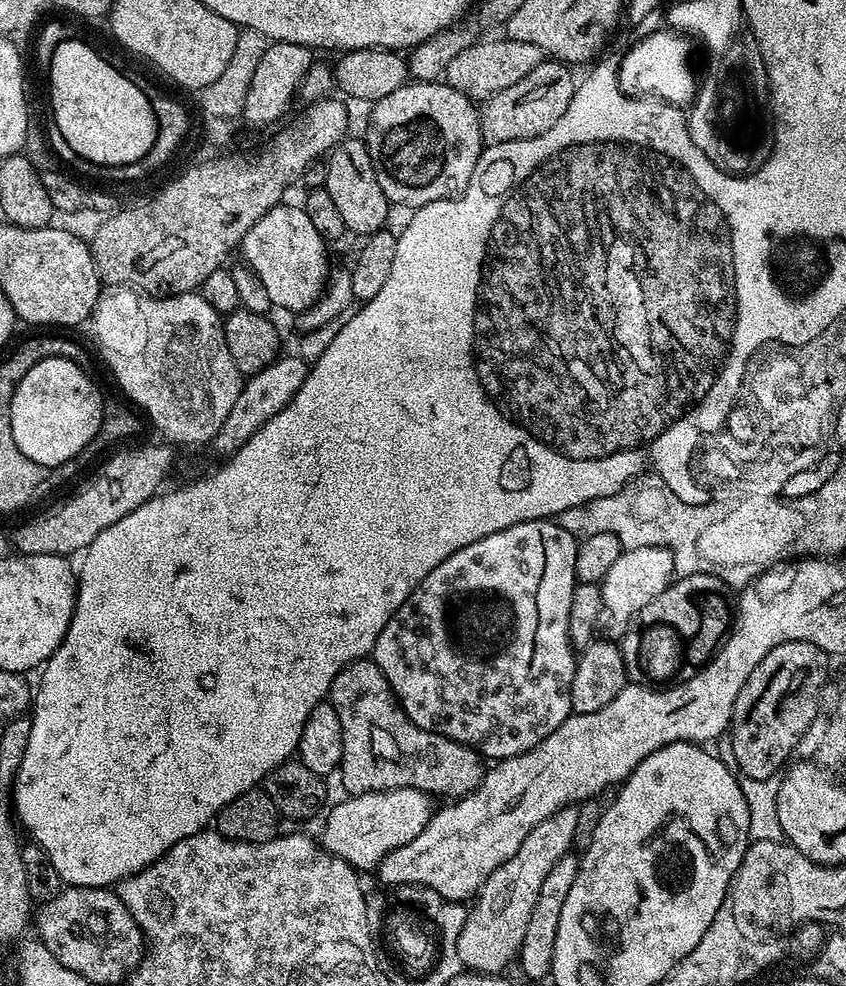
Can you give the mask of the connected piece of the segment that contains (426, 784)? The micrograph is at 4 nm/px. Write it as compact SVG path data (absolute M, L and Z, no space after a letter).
M371 658L347 664L335 676L334 682L331 683L328 702L334 706L342 725L343 758L340 769L345 790L353 796L361 796L367 792L385 792L395 788L416 788L433 798L463 798L469 792L473 792L484 779L486 768L485 765L480 765L480 753L467 744L456 744L436 732L422 730L409 720L392 692L390 682L386 682L386 674L378 670L375 660Z

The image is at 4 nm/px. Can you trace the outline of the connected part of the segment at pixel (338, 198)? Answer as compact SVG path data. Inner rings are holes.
M345 138L327 153L324 189L342 214L342 222L349 233L357 232L360 238L367 238L385 227L390 205L382 186L378 186L378 174L363 139Z

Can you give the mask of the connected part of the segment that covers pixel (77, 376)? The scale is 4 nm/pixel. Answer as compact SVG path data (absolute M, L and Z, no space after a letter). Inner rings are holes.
M51 356L33 366L22 378L22 382L18 382L12 395L10 426L13 427L14 442L26 458L32 459L47 470L75 461L76 455L92 441L94 434L100 429L105 401L100 398L95 382L84 371L85 369L73 360Z

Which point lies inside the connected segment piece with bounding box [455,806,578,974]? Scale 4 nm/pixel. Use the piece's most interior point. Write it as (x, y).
(491, 937)

